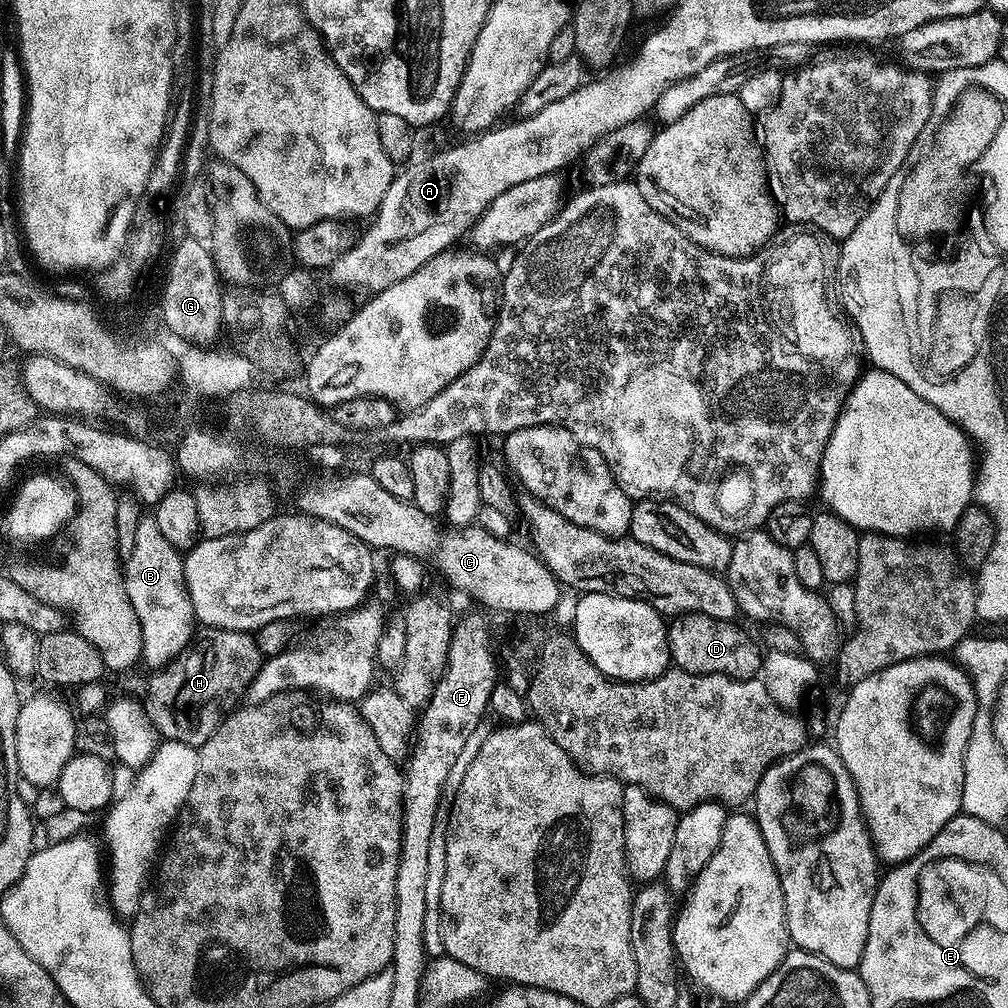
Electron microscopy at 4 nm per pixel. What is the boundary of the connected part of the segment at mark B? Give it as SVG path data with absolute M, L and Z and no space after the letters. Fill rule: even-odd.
M155 515L142 517L130 534L130 540L134 550L122 564L126 594L142 626L143 663L148 663L149 669L160 670L171 664L192 643L198 621L188 585L184 582L182 553L166 542L162 530L158 530Z

